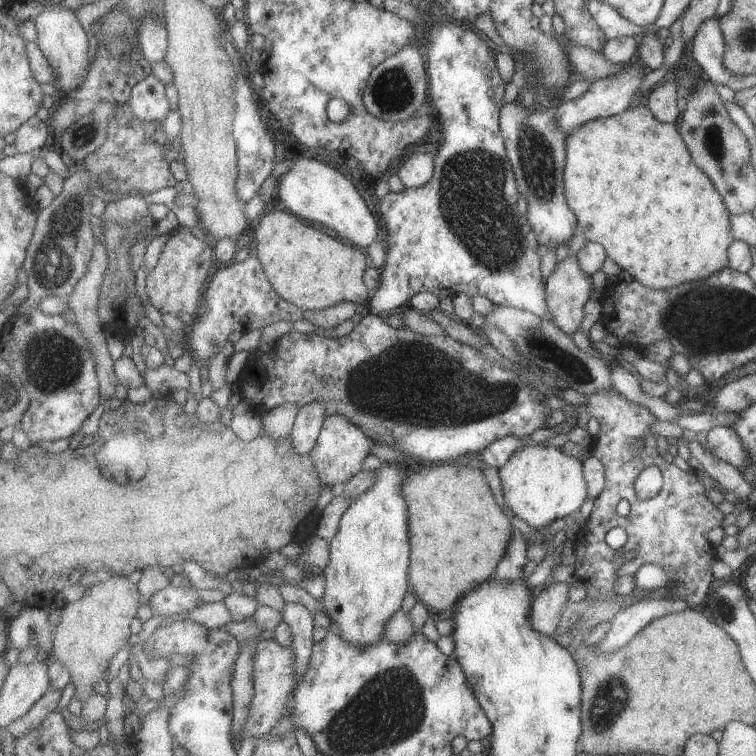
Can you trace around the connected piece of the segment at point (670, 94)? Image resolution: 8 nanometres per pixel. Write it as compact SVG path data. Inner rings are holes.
M667 77L650 92L648 108L662 123L676 122L676 118L680 116L678 102L676 101L679 96L678 84L676 84L673 77Z

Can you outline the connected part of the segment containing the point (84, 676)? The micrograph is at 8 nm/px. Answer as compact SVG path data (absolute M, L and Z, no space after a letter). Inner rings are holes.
M112 574L105 583L92 584L83 599L68 602L62 611L63 618L58 625L53 660L70 668L72 684L76 688L75 697L83 704L98 691L104 691L106 672L112 658L130 644L134 633L132 624L145 596L140 586L128 577Z

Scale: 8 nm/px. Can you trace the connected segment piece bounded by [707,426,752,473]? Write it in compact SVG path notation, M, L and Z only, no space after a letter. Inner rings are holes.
M715 426L708 432L708 444L707 449L723 460L732 464L734 468L737 468L741 473L744 472L744 468L752 466L752 458L748 456L740 436L727 426Z

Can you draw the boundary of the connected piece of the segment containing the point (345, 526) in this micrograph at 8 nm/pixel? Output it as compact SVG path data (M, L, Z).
M388 462L376 471L378 484L350 506L340 524L340 530L331 541L332 558L324 570L326 590L324 602L328 604L327 616L332 630L342 635L350 644L374 646L382 644L389 635L390 620L404 608L404 598L412 592L410 570L413 559L413 544L410 540L411 506L404 492L407 473L396 463Z

